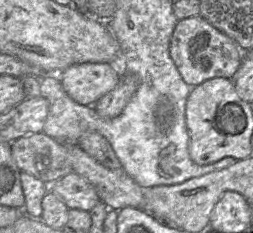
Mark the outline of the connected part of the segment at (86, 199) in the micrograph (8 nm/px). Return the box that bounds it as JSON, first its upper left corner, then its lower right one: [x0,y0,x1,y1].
[49,172,100,212]

